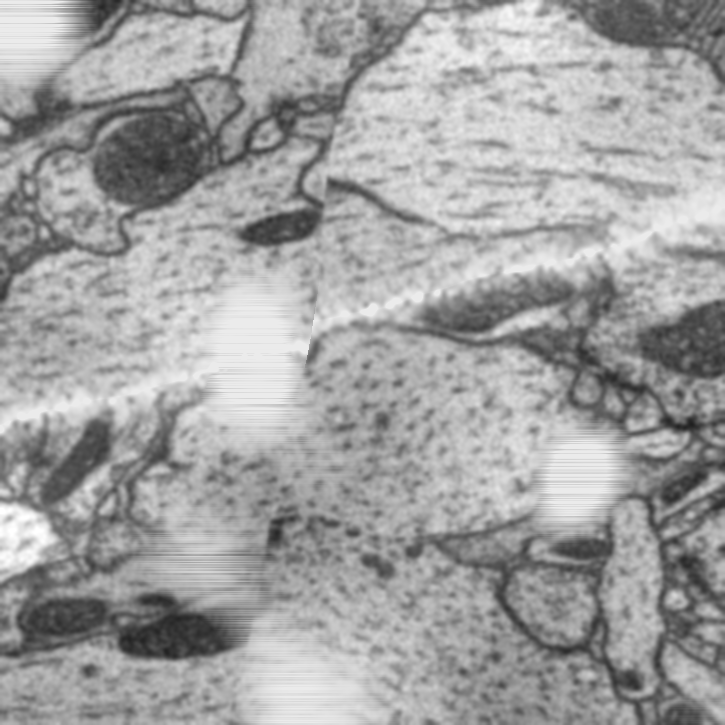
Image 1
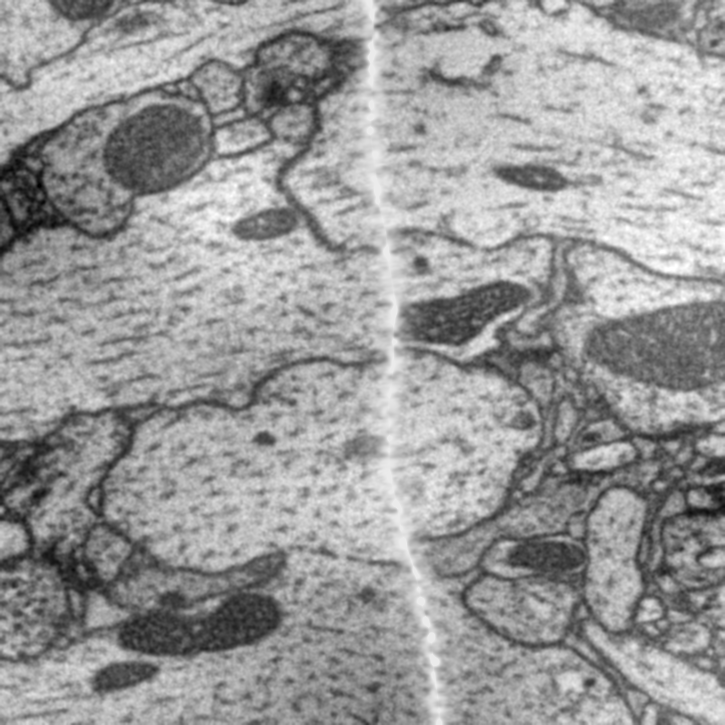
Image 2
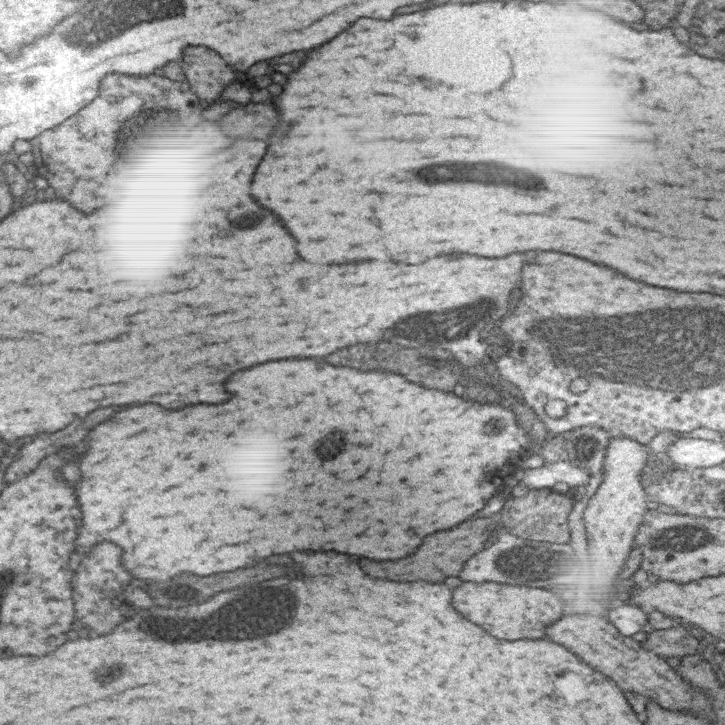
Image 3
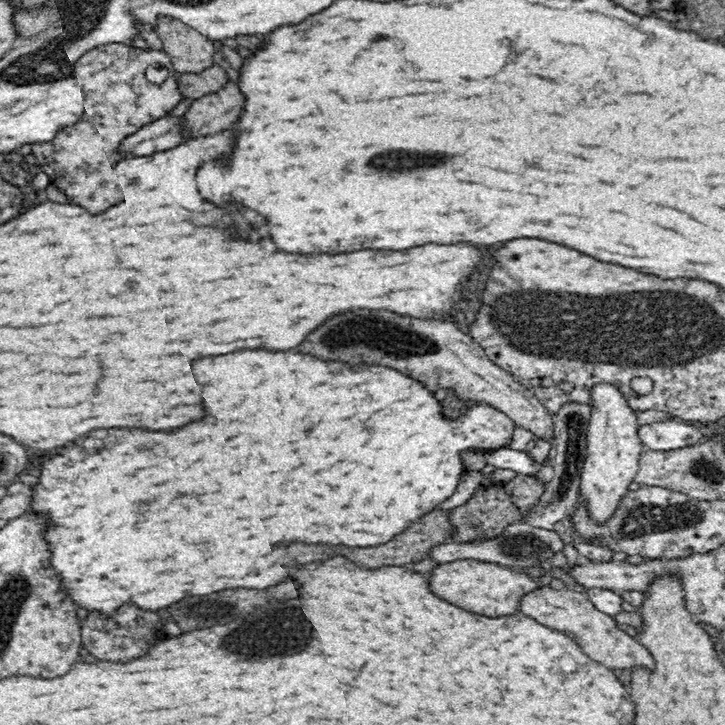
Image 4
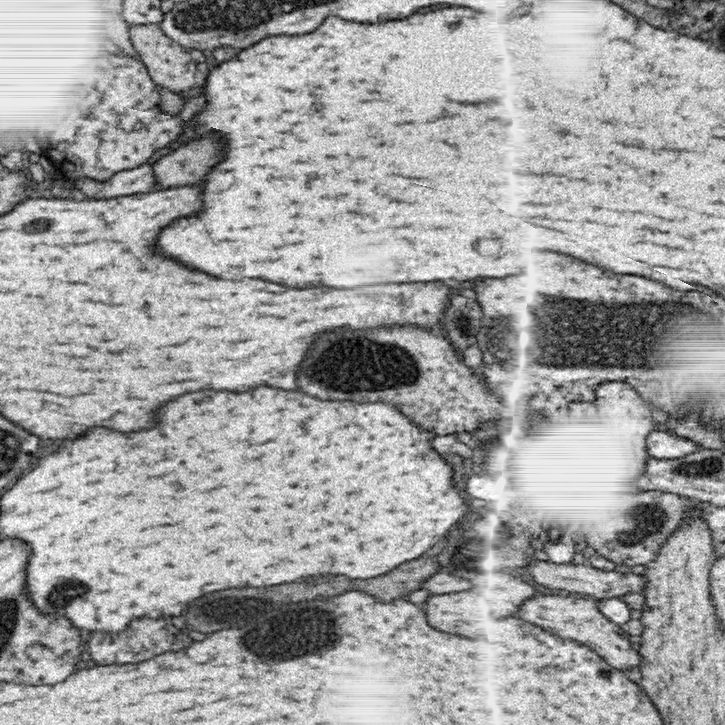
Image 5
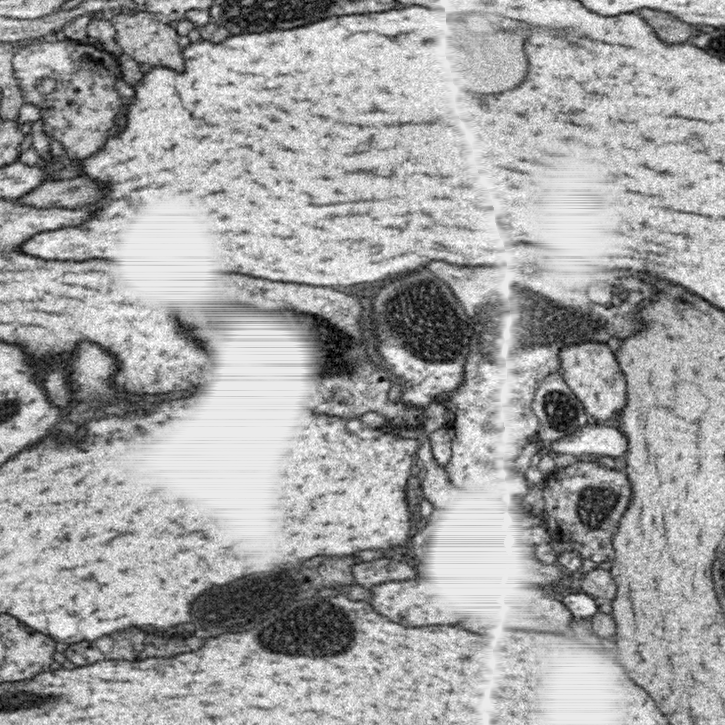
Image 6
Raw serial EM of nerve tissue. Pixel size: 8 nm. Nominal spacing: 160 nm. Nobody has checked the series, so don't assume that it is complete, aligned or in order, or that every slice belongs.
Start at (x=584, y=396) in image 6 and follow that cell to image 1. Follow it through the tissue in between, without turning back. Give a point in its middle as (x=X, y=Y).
(x=632, y=579)

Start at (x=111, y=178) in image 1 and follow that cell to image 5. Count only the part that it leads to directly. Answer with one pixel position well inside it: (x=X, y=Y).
(x=113, y=122)

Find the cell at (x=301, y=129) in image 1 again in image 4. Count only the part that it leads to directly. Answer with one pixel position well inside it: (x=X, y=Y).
(x=217, y=112)

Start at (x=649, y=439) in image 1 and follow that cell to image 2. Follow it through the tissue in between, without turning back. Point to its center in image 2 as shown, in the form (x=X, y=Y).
(x=606, y=458)

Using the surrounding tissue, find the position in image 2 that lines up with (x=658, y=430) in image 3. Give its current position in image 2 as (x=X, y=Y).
(x=657, y=423)

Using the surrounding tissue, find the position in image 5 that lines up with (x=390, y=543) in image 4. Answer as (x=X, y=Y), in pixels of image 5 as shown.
(x=408, y=574)

